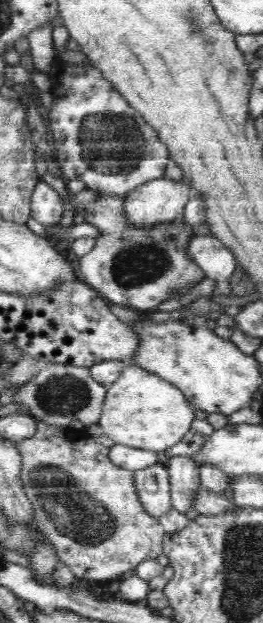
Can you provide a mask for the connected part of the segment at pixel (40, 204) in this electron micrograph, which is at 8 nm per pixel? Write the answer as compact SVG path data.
M40 180L32 194L30 216L43 224L46 229L52 229L59 225L64 204L61 196L45 181Z

